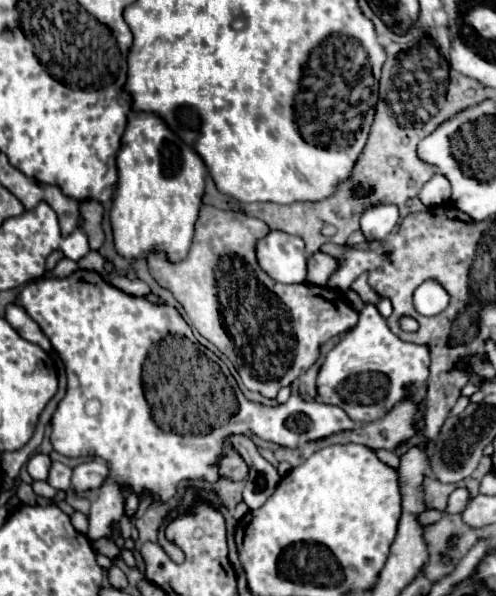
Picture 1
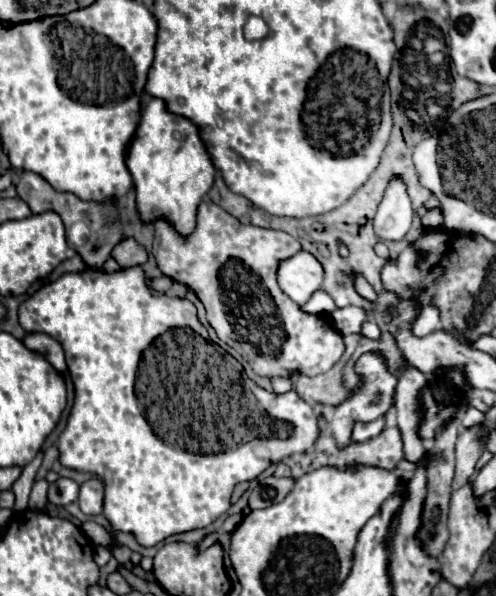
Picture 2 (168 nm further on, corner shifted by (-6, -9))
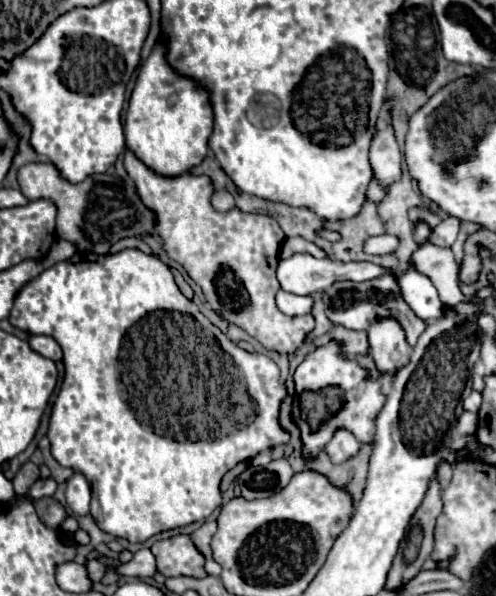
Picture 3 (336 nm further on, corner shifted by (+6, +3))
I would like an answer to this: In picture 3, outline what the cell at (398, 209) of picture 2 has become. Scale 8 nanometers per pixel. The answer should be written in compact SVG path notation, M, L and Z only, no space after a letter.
M388 124L388 126L378 130L378 134L370 146L370 166L372 166L374 178L382 186L390 188L402 176L400 162L402 162L402 154L400 154L400 148L396 144L392 126Z

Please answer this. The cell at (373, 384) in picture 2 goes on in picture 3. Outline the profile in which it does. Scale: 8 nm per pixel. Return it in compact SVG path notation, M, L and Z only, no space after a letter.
M338 428L332 436L332 440L326 444L326 454L330 456L332 462L340 464L344 460L348 460L350 456L354 456L360 448L360 442L352 436L352 432Z

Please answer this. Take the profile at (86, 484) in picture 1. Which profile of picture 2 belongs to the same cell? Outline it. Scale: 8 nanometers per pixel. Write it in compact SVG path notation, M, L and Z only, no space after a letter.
M90 478L80 486L80 510L84 514L96 516L102 512L102 498L104 498L104 484L98 478Z

